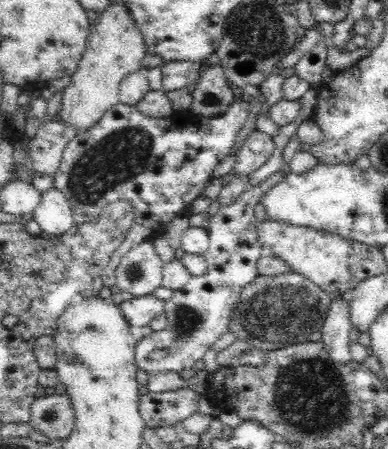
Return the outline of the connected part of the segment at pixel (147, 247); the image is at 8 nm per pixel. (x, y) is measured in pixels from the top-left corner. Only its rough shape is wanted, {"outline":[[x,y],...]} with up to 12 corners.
{"outline":[[145,241],[115,270],[117,286],[134,297],[162,286],[165,262]]}

